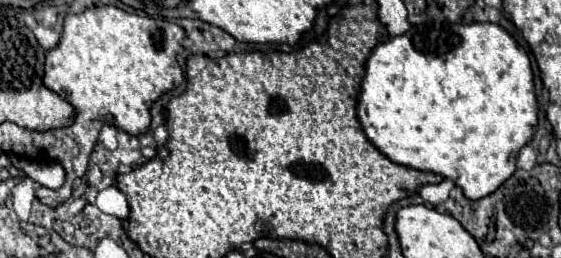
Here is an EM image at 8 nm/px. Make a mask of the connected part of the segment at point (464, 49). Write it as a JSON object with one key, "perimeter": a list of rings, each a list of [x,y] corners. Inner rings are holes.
{"perimeter":[[[441,21],[433,25],[413,25],[407,33],[393,37],[387,43],[381,43],[377,49],[373,49],[371,59],[367,61],[367,73],[361,83],[361,95],[359,95],[359,105],[357,105],[357,117],[361,121],[365,135],[383,155],[387,155],[391,161],[399,165],[413,167],[419,171],[433,171],[433,173],[443,175],[445,179],[455,181],[457,187],[461,187],[469,199],[481,199],[493,193],[505,179],[513,175],[519,151],[531,141],[537,129],[537,111],[539,111],[539,105],[535,97],[529,55],[517,45],[517,41],[501,25],[495,25],[495,23],[463,25],[463,23],[451,23],[451,21]]]}

